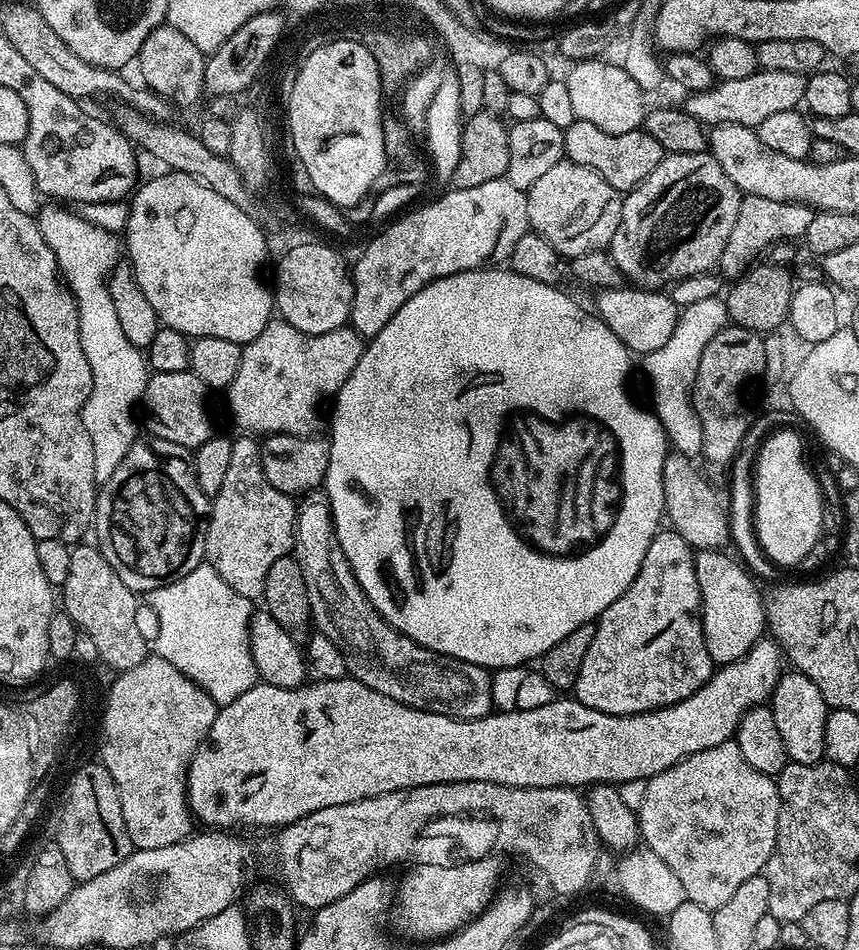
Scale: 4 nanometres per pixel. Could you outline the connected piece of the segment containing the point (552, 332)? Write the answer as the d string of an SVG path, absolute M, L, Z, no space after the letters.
M489 266L489 267L487 267L487 268L475 268L475 270L474 270L474 271L472 271L472 272L459 272L459 273L458 273L458 274L454 274L454 275L453 275L453 276L444 276L444 277L442 277L442 278L441 278L441 279L440 279L440 280L435 280L435 281L434 281L434 282L430 282L430 283L429 283L429 284L428 284L428 285L427 285L427 286L425 286L425 287L424 287L424 288L423 288L423 289L422 289L422 290L418 290L418 294L414 294L414 295L413 295L413 296L411 296L411 298L409 298L409 300L407 300L407 301L406 301L406 303L405 303L405 304L403 304L403 305L402 305L402 306L401 306L401 307L400 307L400 309L399 309L399 310L398 310L398 314L394 314L394 318L390 318L390 322L386 322L386 326L382 326L382 330L381 330L381 331L380 331L380 332L379 332L379 333L378 333L378 335L377 335L377 336L373 336L373 337L371 337L371 339L369 339L369 340L368 340L368 341L367 341L367 343L365 343L365 345L364 345L364 353L363 353L363 354L362 354L362 358L358 358L358 366L354 366L354 370L353 370L353 371L352 371L352 373L351 373L351 374L349 374L349 376L348 376L348 377L347 377L347 378L346 378L346 382L342 382L342 386L341 386L341 387L340 387L340 389L338 389L338 390L337 390L337 392L336 392L336 395L335 395L335 397L334 397L334 403L333 403L333 404L332 404L332 405L331 405L331 408L332 408L332 407L333 407L333 408L332 408L332 436L331 436L331 435L330 435L330 439L329 439L329 440L328 440L328 449L329 449L329 450L330 450L330 462L329 462L329 463L328 463L328 469L327 469L327 470L326 470L326 474L325 474L325 475L324 475L324 483L323 483L323 485L322 485L322 488L323 488L323 491L324 491L324 492L325 492L325 493L326 493L326 495L327 495L327 497L328 497L328 502L329 502L329 504L331 504L331 505L332 505L332 521L333 521L333 522L334 522L334 526L335 526L335 527L336 527L336 537L337 537L337 538L338 538L338 542L339 542L339 543L340 543L340 545L341 545L341 546L342 546L342 554L346 554L346 562L350 562L350 570L354 570L354 578L355 578L355 579L356 579L356 581L357 581L357 582L358 582L358 586L362 586L362 590L363 590L363 591L364 591L364 593L365 593L365 594L366 594L366 598L367 598L367 599L368 599L368 601L370 601L370 602L371 602L371 604L372 604L372 605L373 605L373 606L374 606L374 610L378 610L378 614L379 614L379 615L380 615L380 616L381 616L381 617L382 617L382 619L384 619L384 621L386 621L386 623L387 623L387 624L389 624L389 625L390 625L390 626L394 626L394 630L398 630L398 631L399 631L399 632L400 632L400 633L401 633L401 634L402 634L402 635L403 635L403 636L405 636L405 637L406 637L406 638L410 638L410 639L411 639L411 640L413 640L413 641L414 641L414 642L418 642L418 643L419 643L419 644L421 644L421 646L423 646L423 648L429 648L429 649L430 649L430 650L434 650L434 651L435 651L435 652L437 652L437 653L438 653L438 654L442 654L442 655L443 655L443 656L449 656L449 657L450 657L450 658L458 658L458 659L459 659L459 660L461 660L461 661L462 661L462 662L470 662L470 663L471 663L471 664L473 664L473 665L474 665L474 666L482 666L482 667L483 667L483 668L486 668L486 669L489 669L489 670L495 670L495 669L498 669L498 668L519 668L519 667L521 667L521 666L524 666L524 665L527 665L527 663L526 663L526 662L527 662L527 660L532 660L532 662L536 662L536 661L539 661L539 659L540 659L540 657L542 657L542 656L544 656L544 655L545 655L545 654L546 654L546 650L550 650L550 646L554 646L554 642L562 642L562 638L566 638L566 634L570 634L570 630L578 630L578 626L582 626L582 625L583 625L583 624L591 624L591 623L593 623L593 622L595 622L595 621L597 621L597 620L599 620L599 618L600 618L600 615L601 615L601 614L603 614L603 613L604 613L604 611L606 611L606 609L607 609L607 608L609 608L609 607L610 607L610 605L611 605L611 604L613 604L613 603L614 603L614 602L615 602L615 600L617 600L617 599L618 599L618 597L619 597L619 596L621 596L621 595L622 595L622 594L623 594L623 593L624 593L624 591L625 591L625 590L626 590L626 589L627 589L627 588L628 588L628 587L629 587L629 586L630 586L630 582L634 582L634 578L635 578L635 577L636 577L636 575L637 575L637 574L638 574L638 570L639 570L639 569L640 569L640 567L641 567L641 566L642 566L642 558L646 558L646 550L650 550L650 542L651 542L651 541L652 541L652 540L653 540L653 538L655 538L655 537L656 537L656 533L657 533L657 532L659 532L659 531L661 531L661 528L662 528L662 521L663 521L663 520L664 520L664 519L665 519L665 515L664 515L664 491L663 491L663 490L662 490L662 466L663 466L663 465L664 465L664 459L666 459L666 458L667 458L667 456L668 456L668 453L669 453L669 451L670 451L670 445L669 445L669 442L668 442L668 437L667 437L667 436L665 436L665 434L664 434L664 428L663 428L663 427L662 427L662 425L660 425L660 420L659 420L659 419L658 419L658 418L657 418L657 417L656 417L656 414L655 414L655 412L653 412L653 411L651 411L651 410L649 410L649 409L648 409L648 408L647 408L647 407L644 407L644 408L645 408L645 409L644 409L644 408L639 408L639 406L638 406L638 405L636 405L636 404L635 404L635 402L634 402L634 401L632 401L632 400L631 400L631 398L630 398L630 397L628 397L628 388L627 388L627 386L626 386L626 385L624 385L624 383L626 383L626 382L627 382L627 380L628 380L628 371L630 371L630 370L631 370L631 368L632 368L632 360L634 360L634 356L633 356L633 353L631 353L631 352L629 352L629 350L628 350L628 348L627 348L627 347L626 347L626 345L624 345L624 344L623 344L623 342L621 342L621 341L620 341L620 339L619 339L619 338L618 338L618 334L614 334L614 330L610 330L610 326L606 326L606 322L602 322L602 321L601 321L601 320L600 320L600 318L599 318L599 316L597 316L597 315L596 315L596 313L595 313L595 311L592 311L592 310L589 310L589 309L588 309L588 312L587 312L587 310L586 310L586 309L584 309L584 308L583 308L583 306L582 306L582 305L580 305L580 304L579 304L579 302L578 302L578 301L576 301L576 300L571 300L571 298L570 298L570 297L568 297L568 296L567 296L567 294L566 294L566 293L564 293L564 292L563 292L563 290L562 290L562 289L563 289L563 287L560 287L560 286L557 286L557 285L554 285L554 284L543 284L543 283L542 283L542 282L538 282L538 281L537 281L537 280L535 280L535 279L534 279L534 278L526 278L526 277L525 277L525 276L523 276L523 275L522 275L522 274L518 274L518 273L517 273L517 272L513 272L513 271L511 271L511 270L505 270L505 272L503 272L503 271L504 271L504 270L505 270L505 269L504 269L504 268L503 268L503 267L500 267L500 266Z

